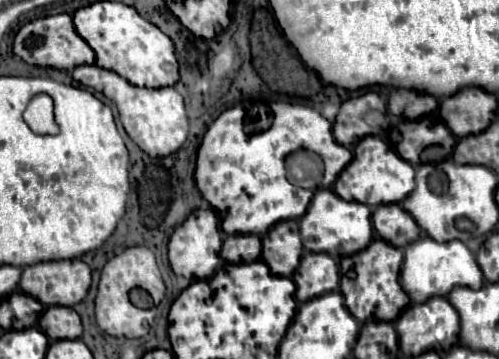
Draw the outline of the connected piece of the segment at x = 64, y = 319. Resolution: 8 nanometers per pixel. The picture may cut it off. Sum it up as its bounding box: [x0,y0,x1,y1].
[38,307,82,339]

